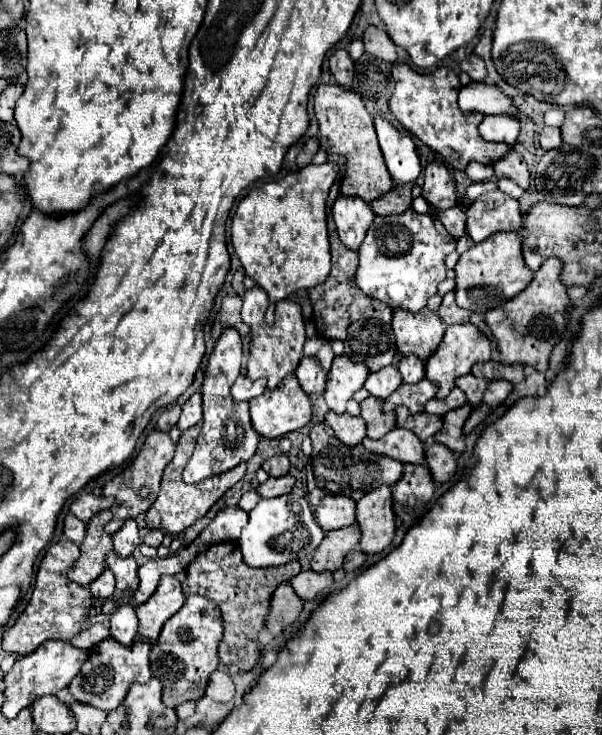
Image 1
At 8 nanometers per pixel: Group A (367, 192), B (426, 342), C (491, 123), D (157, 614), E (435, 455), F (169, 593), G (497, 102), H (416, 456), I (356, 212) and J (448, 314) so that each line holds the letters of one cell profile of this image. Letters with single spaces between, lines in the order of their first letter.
A
B
C
D F
E
G
H
I
J

